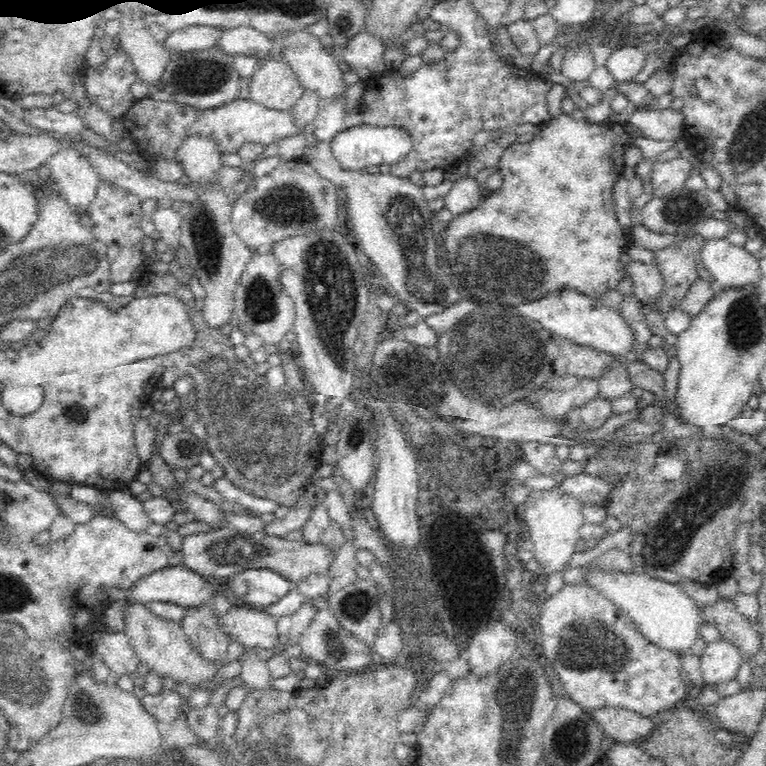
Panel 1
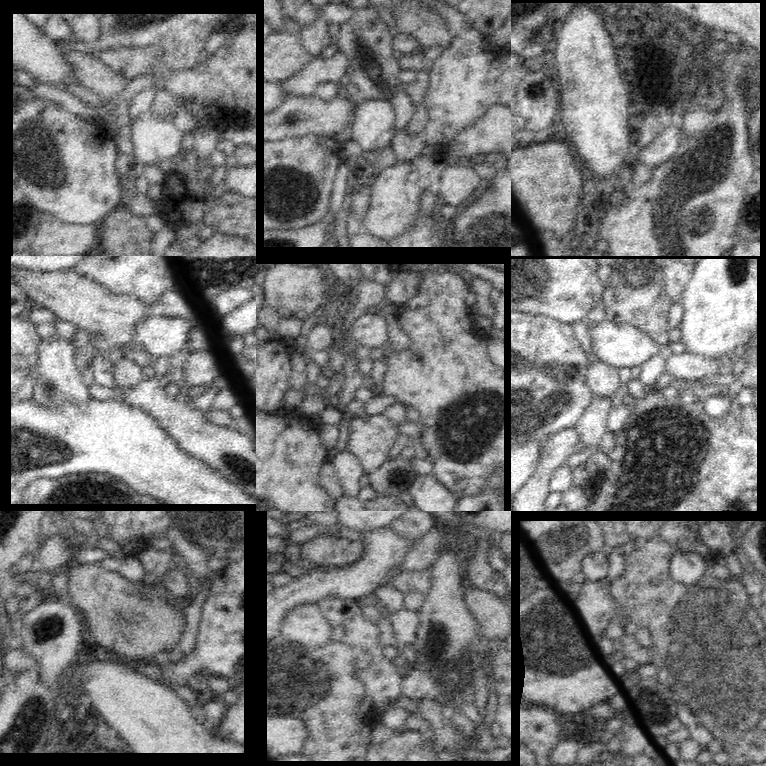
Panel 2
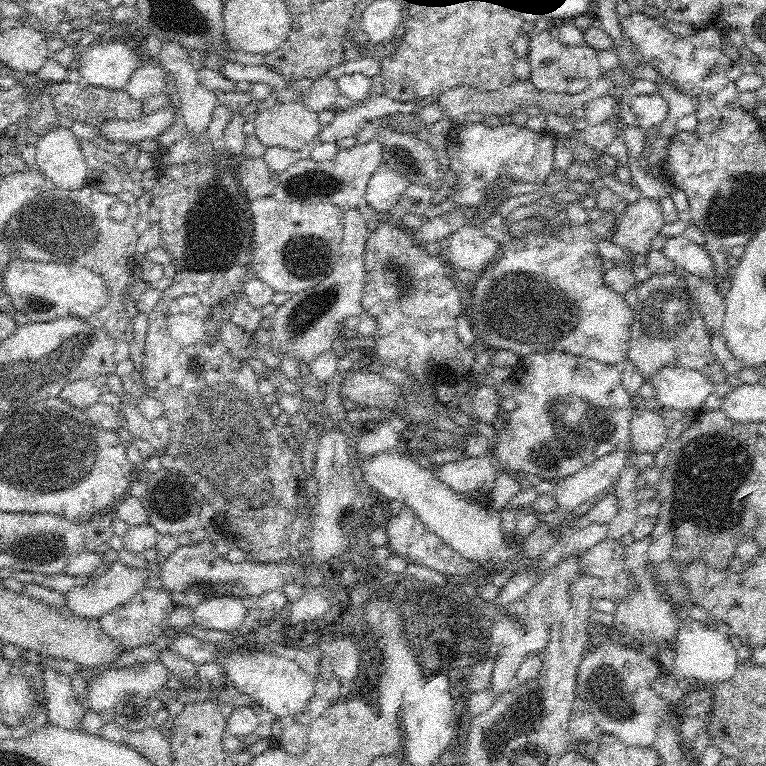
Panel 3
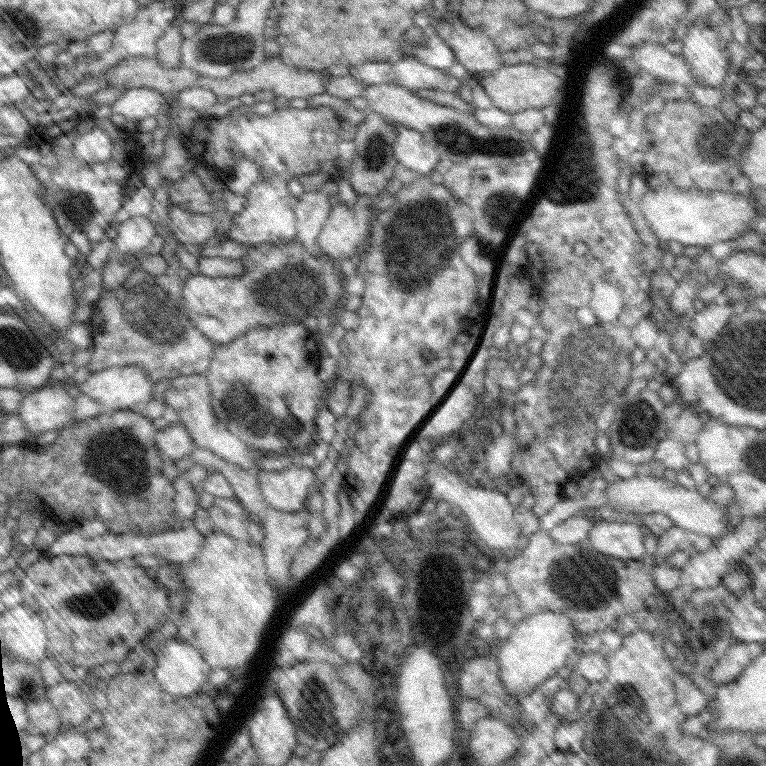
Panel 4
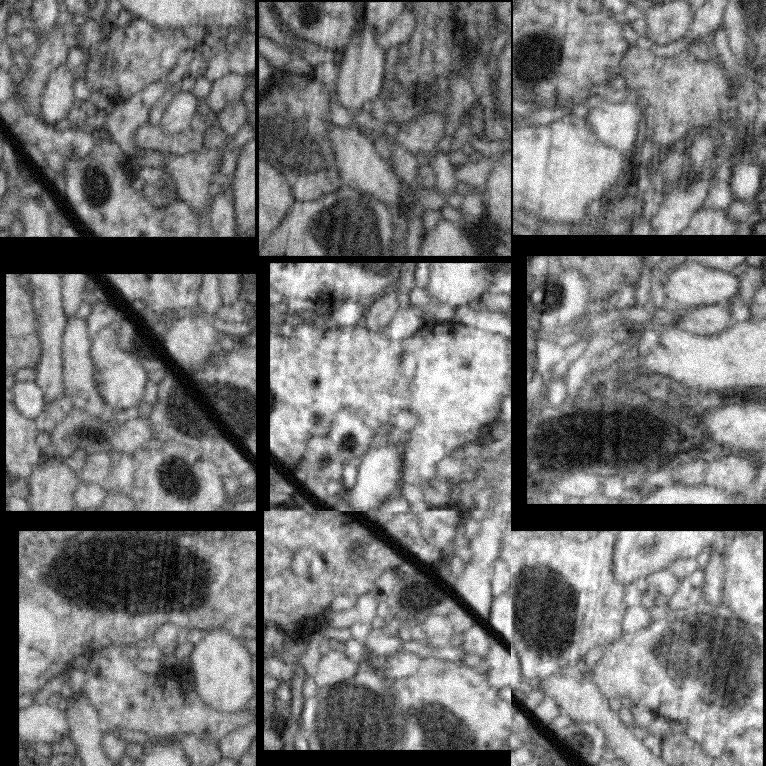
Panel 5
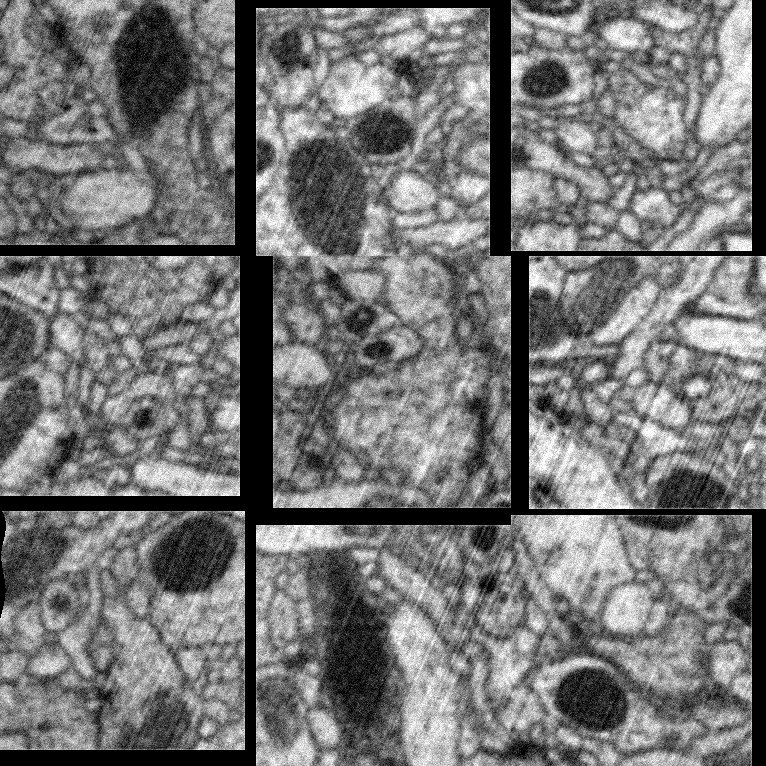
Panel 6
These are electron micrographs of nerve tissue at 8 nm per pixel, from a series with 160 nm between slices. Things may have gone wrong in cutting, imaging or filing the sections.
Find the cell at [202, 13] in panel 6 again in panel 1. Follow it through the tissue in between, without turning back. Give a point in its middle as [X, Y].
[273, 85]

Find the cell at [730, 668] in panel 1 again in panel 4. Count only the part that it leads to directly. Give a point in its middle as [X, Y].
[180, 669]

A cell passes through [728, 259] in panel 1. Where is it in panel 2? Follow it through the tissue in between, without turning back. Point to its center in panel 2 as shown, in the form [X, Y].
[435, 502]

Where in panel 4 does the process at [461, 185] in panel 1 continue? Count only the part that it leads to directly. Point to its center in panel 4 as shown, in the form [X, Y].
[348, 228]

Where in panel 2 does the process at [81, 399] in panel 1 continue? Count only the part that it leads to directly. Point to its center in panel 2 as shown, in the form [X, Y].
[567, 648]

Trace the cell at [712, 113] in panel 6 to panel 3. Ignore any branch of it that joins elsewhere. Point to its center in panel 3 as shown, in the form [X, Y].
[761, 306]

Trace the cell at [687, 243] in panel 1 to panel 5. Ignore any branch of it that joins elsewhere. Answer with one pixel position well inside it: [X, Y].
[289, 123]

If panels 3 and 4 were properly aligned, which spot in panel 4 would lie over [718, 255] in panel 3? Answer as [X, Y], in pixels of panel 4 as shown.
[82, 254]

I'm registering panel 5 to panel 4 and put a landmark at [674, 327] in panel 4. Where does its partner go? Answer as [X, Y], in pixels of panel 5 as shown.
[330, 637]

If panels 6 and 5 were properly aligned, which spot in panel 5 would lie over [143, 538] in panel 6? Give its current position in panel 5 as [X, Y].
[516, 664]

